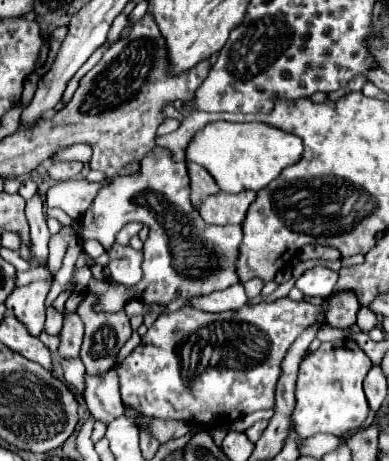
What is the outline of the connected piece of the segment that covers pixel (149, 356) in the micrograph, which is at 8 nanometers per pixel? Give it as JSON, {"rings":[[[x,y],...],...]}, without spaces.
{"rings":[[[290,298],[260,302],[256,306],[218,314],[198,312],[194,308],[180,308],[176,312],[160,314],[160,318],[142,336],[138,348],[134,348],[118,366],[122,402],[124,406],[134,408],[144,416],[210,426],[226,426],[236,418],[252,414],[256,410],[274,408],[276,384],[282,374],[280,364],[288,348],[306,328],[322,318],[324,314],[320,306],[314,306],[306,300],[294,302]]]}

